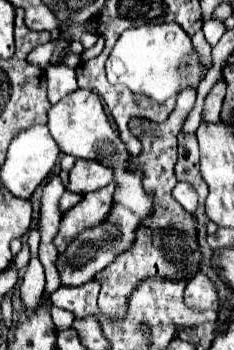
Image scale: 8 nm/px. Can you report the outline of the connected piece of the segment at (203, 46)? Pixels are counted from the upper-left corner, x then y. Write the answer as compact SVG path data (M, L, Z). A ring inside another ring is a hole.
M202 30L192 36L192 42L194 42L194 48L196 48L200 54L204 54L204 56L202 56L202 60L206 60L204 64L206 64L206 66L212 66L212 60L210 60L210 50L212 50L212 46L206 42Z

